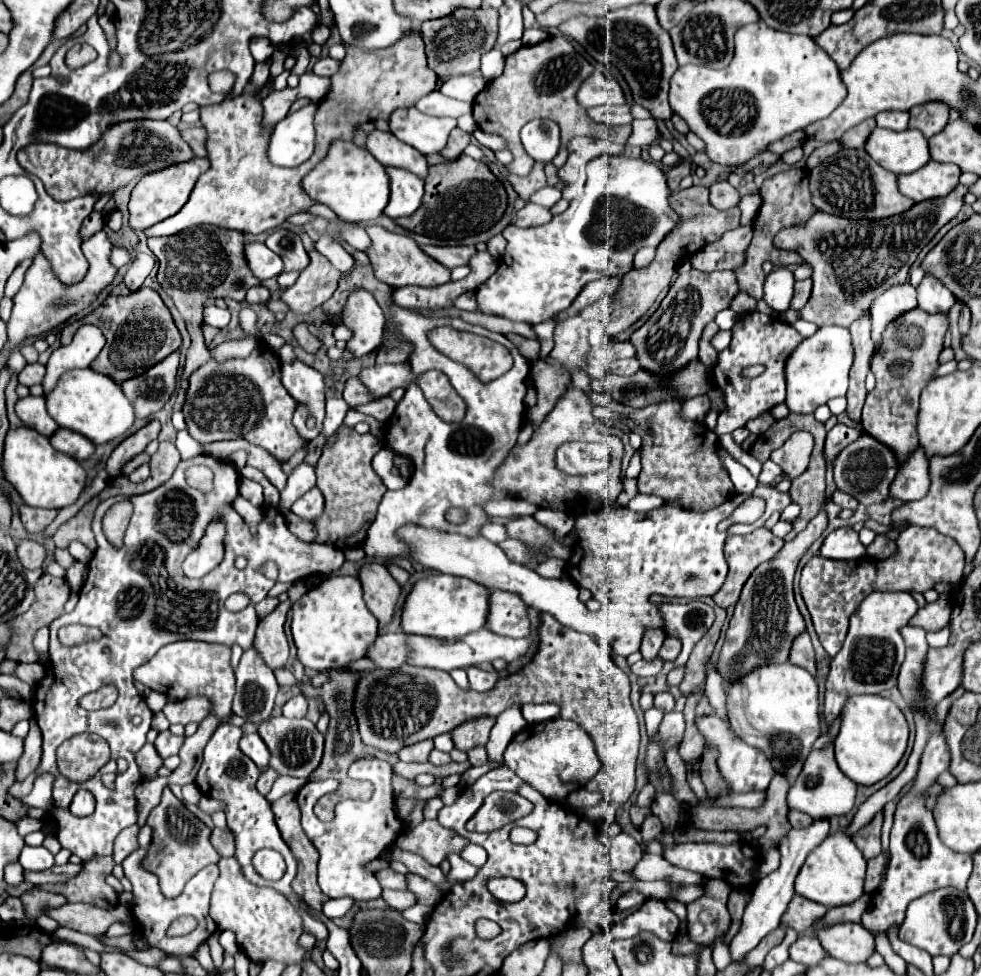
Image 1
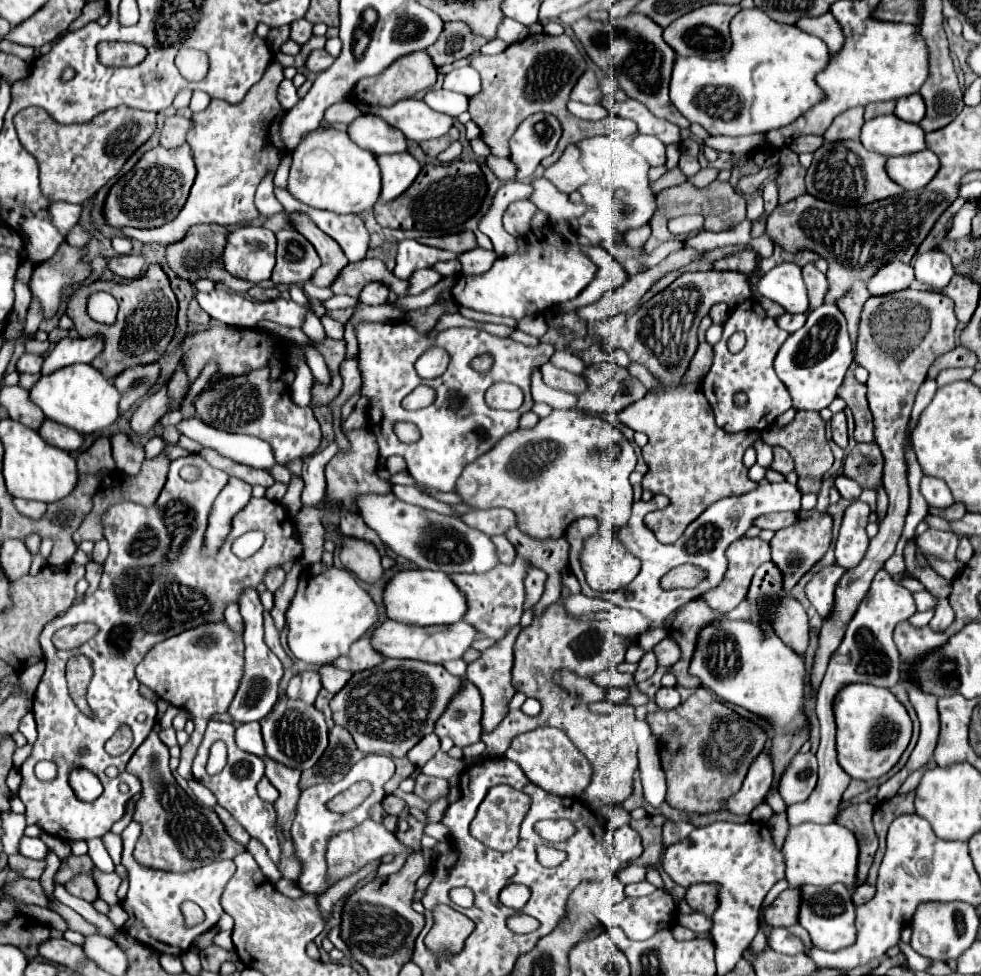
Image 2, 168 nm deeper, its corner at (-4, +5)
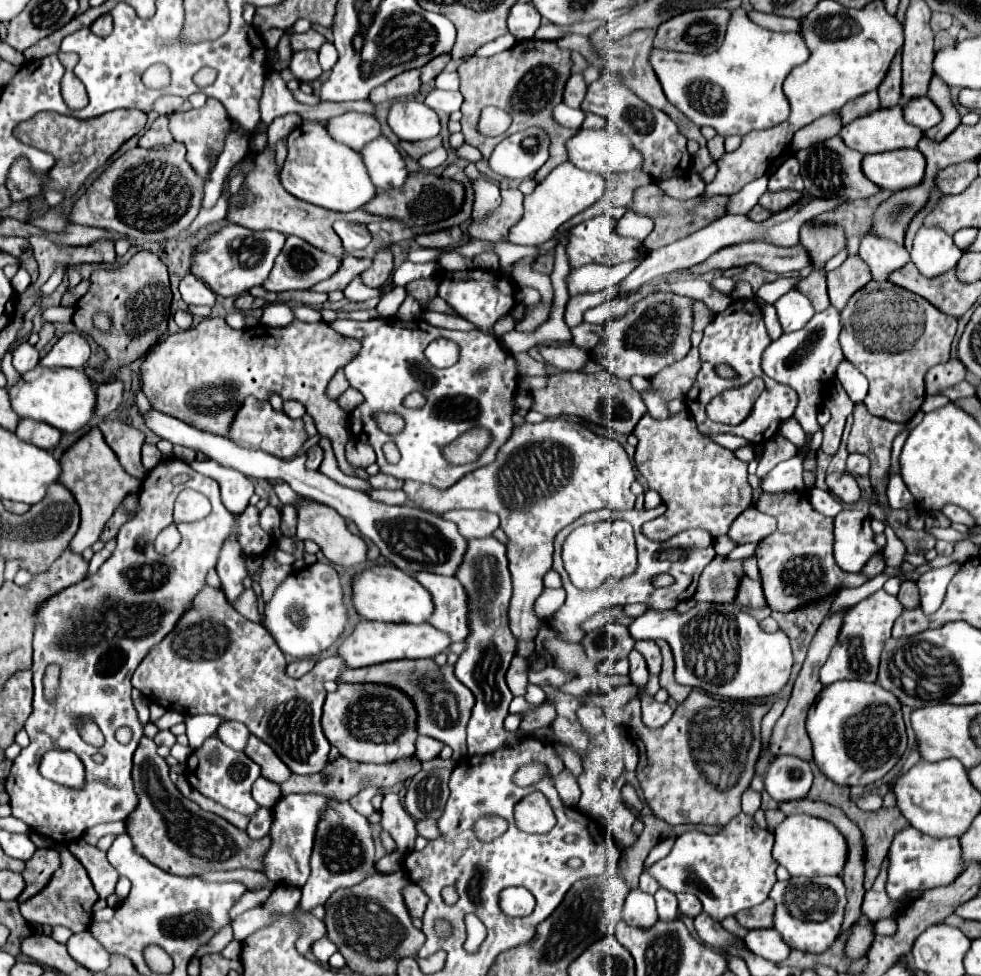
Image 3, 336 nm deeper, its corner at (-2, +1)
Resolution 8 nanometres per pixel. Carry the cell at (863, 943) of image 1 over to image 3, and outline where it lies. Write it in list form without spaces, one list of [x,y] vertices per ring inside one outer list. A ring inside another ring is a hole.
[[[791,876],[789,880],[775,882],[775,886],[769,892],[769,898],[775,902],[773,930],[779,932],[779,936],[783,938],[783,942],[787,942],[787,946],[805,952],[825,952],[837,940],[845,912],[845,886],[839,876],[815,876],[815,878]]]

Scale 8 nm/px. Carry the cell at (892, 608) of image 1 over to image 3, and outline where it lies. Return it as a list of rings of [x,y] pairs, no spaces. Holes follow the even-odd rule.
[[[879,590],[865,600],[861,600],[857,606],[849,608],[843,616],[843,624],[837,636],[837,646],[831,650],[827,662],[819,670],[819,680],[823,686],[829,686],[837,680],[865,680],[875,682],[877,680],[877,668],[879,668],[879,656],[883,650],[883,642],[891,638],[891,628],[895,618],[903,612],[901,602],[887,594],[885,590]]]

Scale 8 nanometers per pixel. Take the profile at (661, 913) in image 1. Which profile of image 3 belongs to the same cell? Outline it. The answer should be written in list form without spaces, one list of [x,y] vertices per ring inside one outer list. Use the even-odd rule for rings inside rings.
[[[639,888],[631,890],[631,894],[627,896],[627,902],[623,906],[623,920],[629,926],[635,926],[635,928],[653,926],[653,922],[659,920],[657,912],[655,912],[655,900],[653,900],[653,896],[645,894]]]

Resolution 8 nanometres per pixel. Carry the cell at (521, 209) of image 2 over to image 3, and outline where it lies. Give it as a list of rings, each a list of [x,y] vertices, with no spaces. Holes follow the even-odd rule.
[[[503,188],[501,190],[501,204],[497,210],[493,210],[489,216],[485,216],[479,222],[469,224],[469,238],[471,240],[501,240],[503,234],[515,222],[519,222],[523,214],[523,194],[517,188]]]

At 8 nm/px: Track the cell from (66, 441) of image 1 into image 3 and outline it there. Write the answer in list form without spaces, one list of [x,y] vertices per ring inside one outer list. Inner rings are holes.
[[[19,420],[15,434],[21,440],[35,444],[43,450],[53,450],[61,438],[59,430],[55,430],[53,426],[47,426],[45,422],[35,422],[35,420]]]

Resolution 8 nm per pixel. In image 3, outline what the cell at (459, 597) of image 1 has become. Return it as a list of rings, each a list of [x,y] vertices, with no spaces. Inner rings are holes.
[[[393,564],[385,566],[369,566],[367,570],[355,574],[351,584],[351,602],[355,612],[365,620],[383,620],[383,622],[411,622],[421,624],[427,622],[433,606],[431,596],[419,582],[415,582],[409,574],[399,570]]]

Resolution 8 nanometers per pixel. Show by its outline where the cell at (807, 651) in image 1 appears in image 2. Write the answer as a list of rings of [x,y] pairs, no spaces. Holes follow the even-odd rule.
[[[781,602],[781,606],[773,610],[771,622],[775,634],[799,656],[803,656],[809,646],[809,622],[803,606],[799,602]]]

